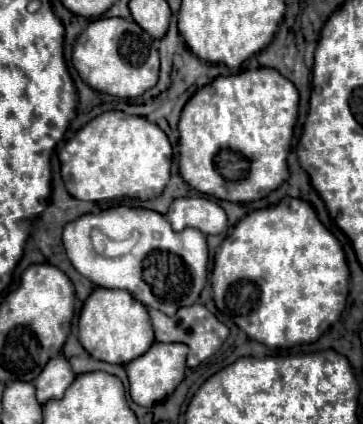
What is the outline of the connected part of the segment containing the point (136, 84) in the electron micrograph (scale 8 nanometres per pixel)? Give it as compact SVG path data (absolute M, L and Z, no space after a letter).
M97 18L89 22L89 26L77 38L73 48L73 66L93 90L119 98L137 98L157 84L157 40L151 38L151 34L145 32L135 20Z

